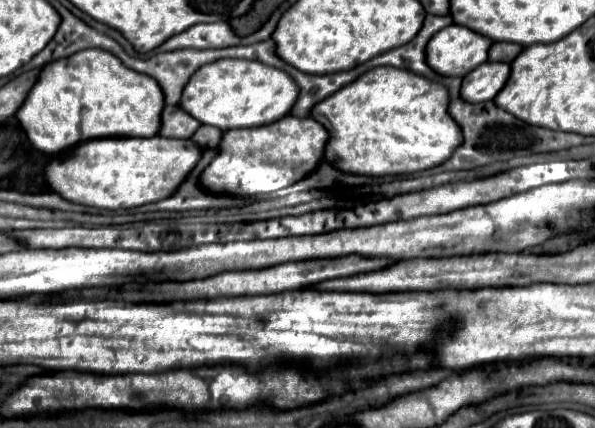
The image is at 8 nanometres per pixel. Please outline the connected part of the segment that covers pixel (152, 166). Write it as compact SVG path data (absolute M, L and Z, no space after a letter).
M105 137L81 143L73 155L55 159L47 165L47 181L61 197L97 209L131 209L157 203L177 191L201 159L201 147L191 139L167 137Z

